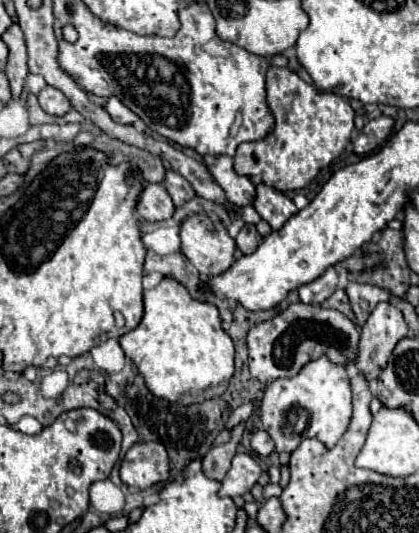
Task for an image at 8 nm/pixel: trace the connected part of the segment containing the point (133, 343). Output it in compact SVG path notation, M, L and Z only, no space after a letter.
M163 278L159 286L143 292L145 314L137 328L119 338L127 358L139 368L149 392L179 406L205 402L221 396L235 372L235 346L221 328L215 306L193 300L185 286L173 278Z

